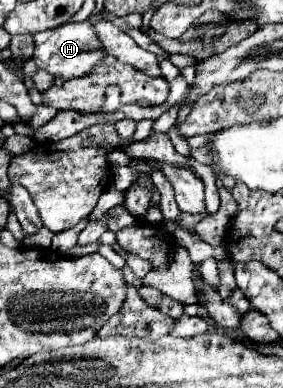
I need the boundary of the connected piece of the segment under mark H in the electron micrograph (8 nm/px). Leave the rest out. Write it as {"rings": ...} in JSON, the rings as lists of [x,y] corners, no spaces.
{"rings":[[[89,20],[85,22],[69,22],[65,28],[55,28],[53,32],[41,32],[35,36],[35,64],[43,70],[47,70],[53,76],[67,78],[81,78],[91,74],[91,70],[105,58],[101,54],[101,42],[97,40],[95,28]]]}

